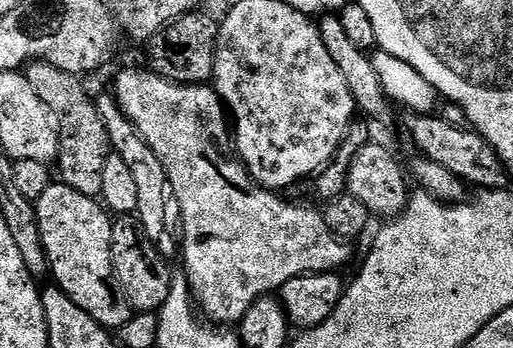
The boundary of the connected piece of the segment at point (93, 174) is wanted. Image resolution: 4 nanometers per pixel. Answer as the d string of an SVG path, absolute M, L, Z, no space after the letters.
M47 64L39 65L29 65L26 77L30 88L34 88L34 92L38 94L38 100L42 100L46 108L50 108L52 117L56 119L60 132L60 178L70 189L80 193L77 195L88 200L92 200L92 197L95 199L102 188L102 172L110 153L108 133L100 119L97 105L84 91L84 86L80 83L83 81L77 75L67 74Z

